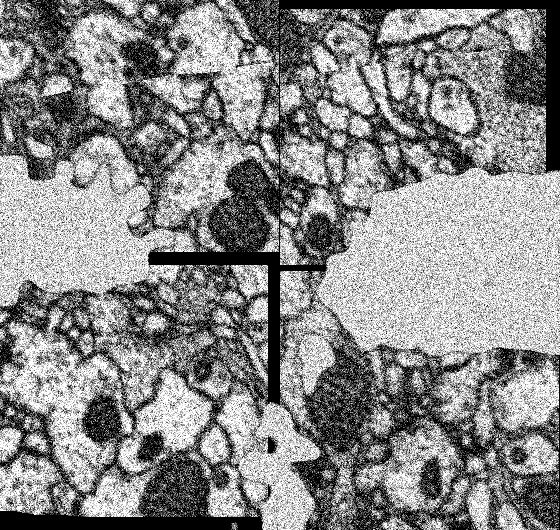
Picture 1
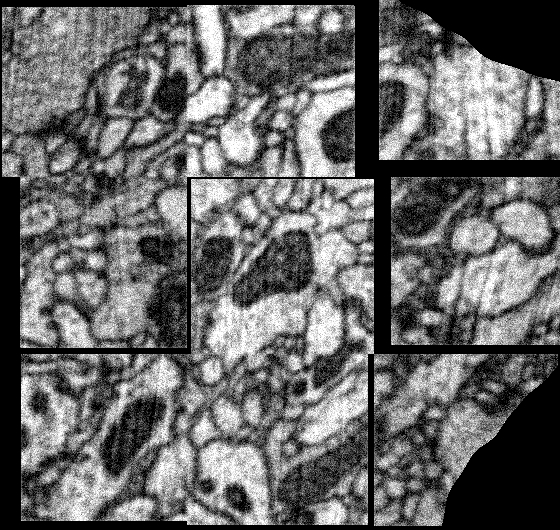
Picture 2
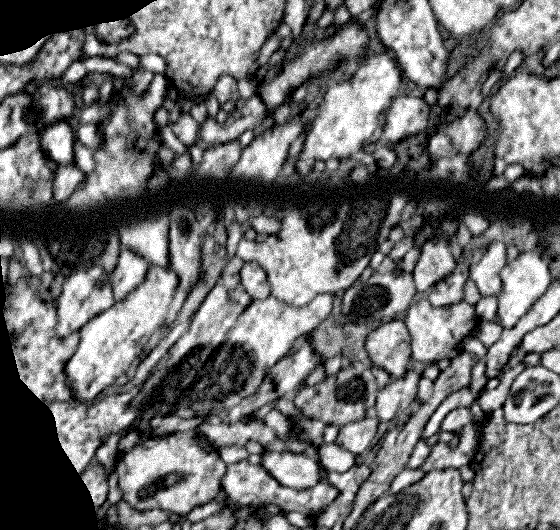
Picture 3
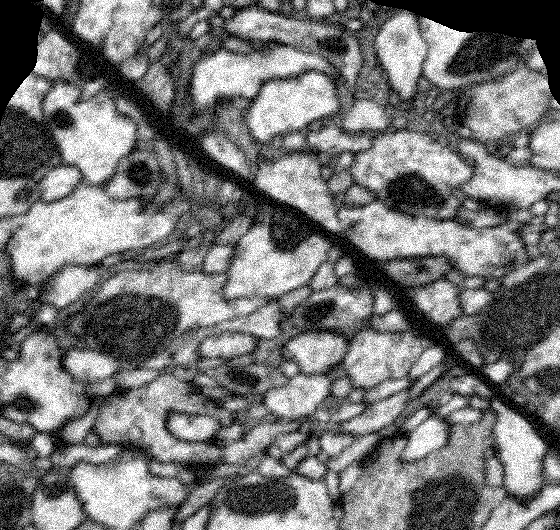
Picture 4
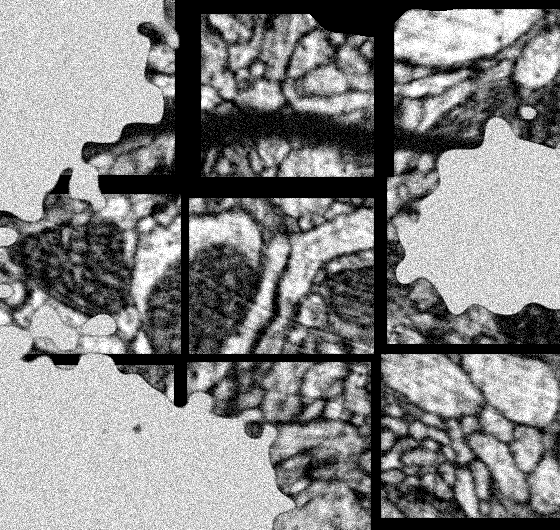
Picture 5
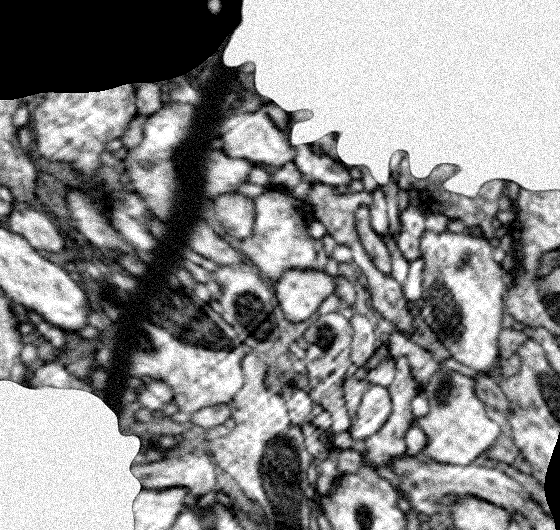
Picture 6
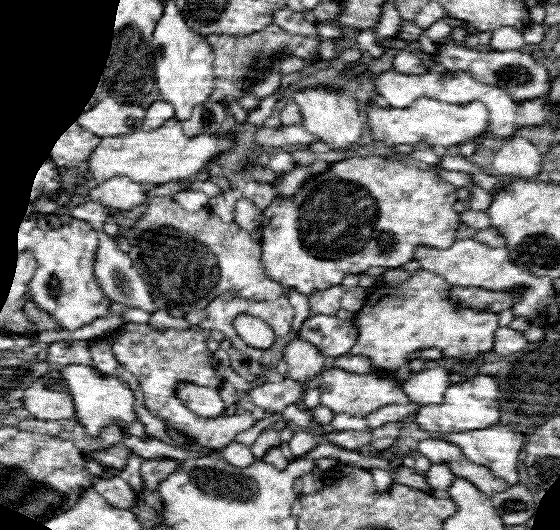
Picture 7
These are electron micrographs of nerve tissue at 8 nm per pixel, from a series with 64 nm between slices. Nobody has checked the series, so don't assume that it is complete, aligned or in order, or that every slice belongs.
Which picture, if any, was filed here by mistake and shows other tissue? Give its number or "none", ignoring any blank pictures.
5

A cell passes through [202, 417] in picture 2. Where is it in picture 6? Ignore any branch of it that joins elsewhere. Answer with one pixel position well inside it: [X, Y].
[194, 470]

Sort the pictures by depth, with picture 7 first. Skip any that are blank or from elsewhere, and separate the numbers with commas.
7, 4, 1, 3, 6, 2

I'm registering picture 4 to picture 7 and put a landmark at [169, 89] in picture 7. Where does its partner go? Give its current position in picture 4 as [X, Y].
[73, 148]

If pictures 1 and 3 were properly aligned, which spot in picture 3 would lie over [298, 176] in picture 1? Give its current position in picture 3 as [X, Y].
[417, 253]

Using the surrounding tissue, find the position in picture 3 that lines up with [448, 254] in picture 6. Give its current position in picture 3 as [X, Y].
[438, 507]

